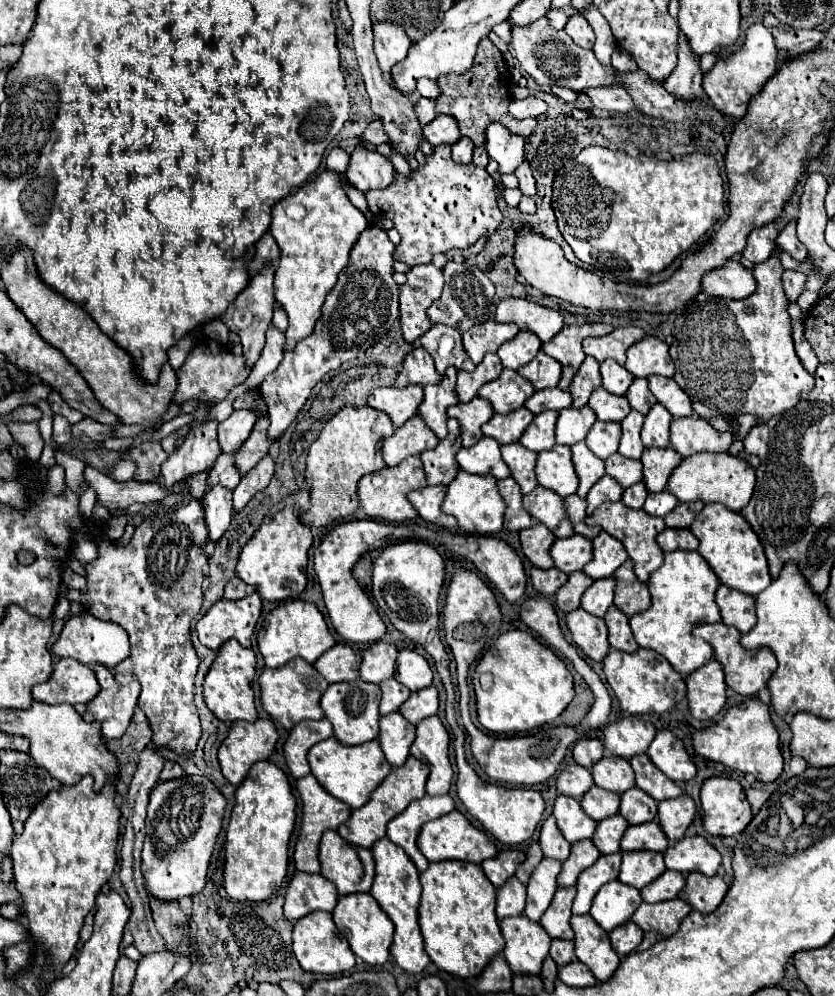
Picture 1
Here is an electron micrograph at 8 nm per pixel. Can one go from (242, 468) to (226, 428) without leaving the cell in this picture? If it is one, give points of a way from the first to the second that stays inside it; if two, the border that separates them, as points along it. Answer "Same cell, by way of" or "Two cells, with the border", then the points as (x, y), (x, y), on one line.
Two cells, with the border (235, 453), (243, 445), (243, 442), (247, 440), (248, 435), (251, 434), (251, 430), (253, 429), (255, 422), (257, 422), (258, 417)

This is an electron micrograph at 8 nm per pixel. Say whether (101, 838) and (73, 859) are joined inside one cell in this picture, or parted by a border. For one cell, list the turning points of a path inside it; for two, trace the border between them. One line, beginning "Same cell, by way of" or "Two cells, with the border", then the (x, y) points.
Same cell, by way of (102, 843), (81, 849)

